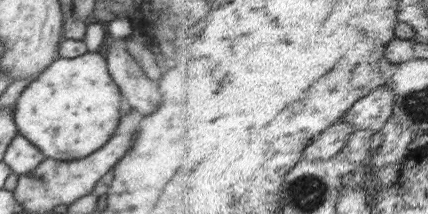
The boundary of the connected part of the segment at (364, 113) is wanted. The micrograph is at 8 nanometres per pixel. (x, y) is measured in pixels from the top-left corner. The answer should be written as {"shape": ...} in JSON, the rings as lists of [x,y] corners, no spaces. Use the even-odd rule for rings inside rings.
{"shape":[[[392,86],[377,88],[373,94],[363,98],[347,115],[347,121],[358,130],[383,132],[385,125],[395,115],[397,94]]]}

